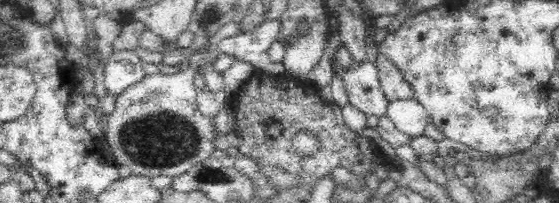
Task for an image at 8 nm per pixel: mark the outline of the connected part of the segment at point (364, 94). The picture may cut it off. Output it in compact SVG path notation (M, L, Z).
M329 60L333 76L340 78L341 86L348 95L349 103L367 116L381 117L387 112L389 101L379 83L376 65L368 60L354 61L347 67Z

